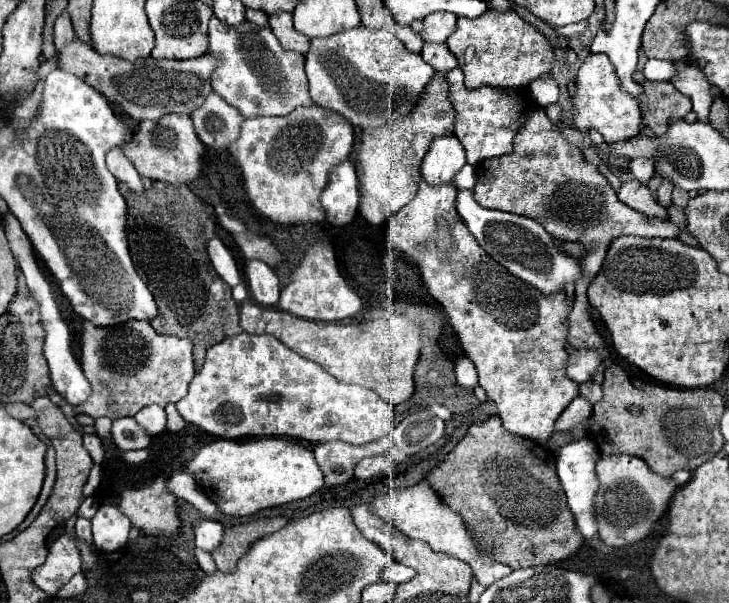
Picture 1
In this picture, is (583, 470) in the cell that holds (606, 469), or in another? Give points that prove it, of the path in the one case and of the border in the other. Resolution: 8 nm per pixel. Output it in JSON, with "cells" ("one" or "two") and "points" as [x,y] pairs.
{"cells":"two","points":[[597,454],[595,472],[600,484],[599,489],[596,491],[594,497],[594,511],[596,514],[596,521],[598,524],[597,538]]}

